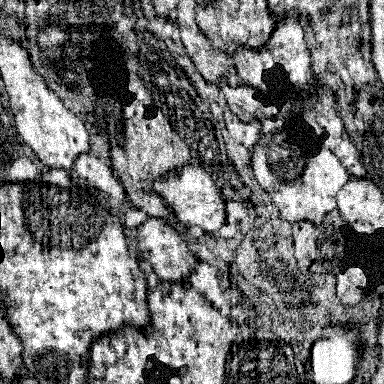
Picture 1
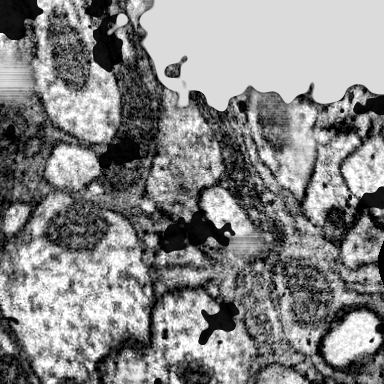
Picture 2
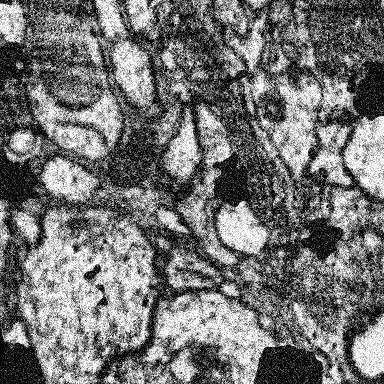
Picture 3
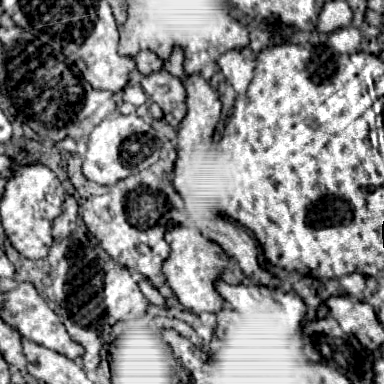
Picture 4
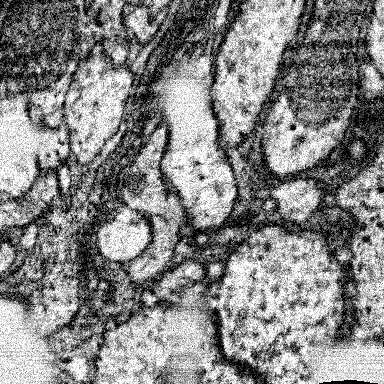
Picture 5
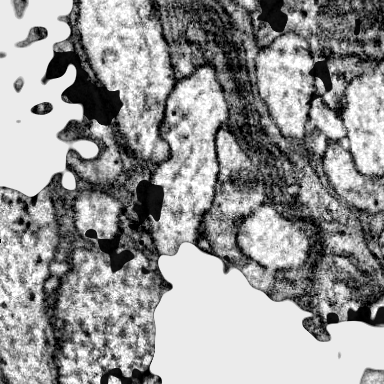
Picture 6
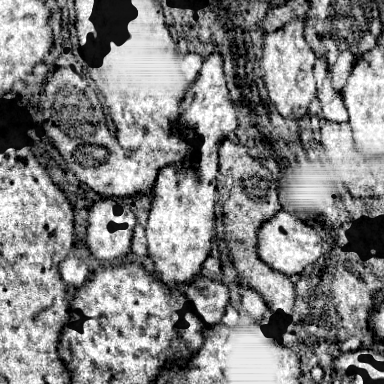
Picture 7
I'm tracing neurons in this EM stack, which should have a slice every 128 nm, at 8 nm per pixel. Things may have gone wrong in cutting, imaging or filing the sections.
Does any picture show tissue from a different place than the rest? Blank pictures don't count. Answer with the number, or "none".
4

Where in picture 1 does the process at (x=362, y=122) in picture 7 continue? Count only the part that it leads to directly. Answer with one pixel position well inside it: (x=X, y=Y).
(x=363, y=207)

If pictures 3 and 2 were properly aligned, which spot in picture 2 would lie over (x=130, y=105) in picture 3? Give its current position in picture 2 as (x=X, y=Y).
(x=132, y=102)

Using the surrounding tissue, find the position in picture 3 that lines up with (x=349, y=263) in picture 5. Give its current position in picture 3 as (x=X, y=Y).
(x=31, y=273)

